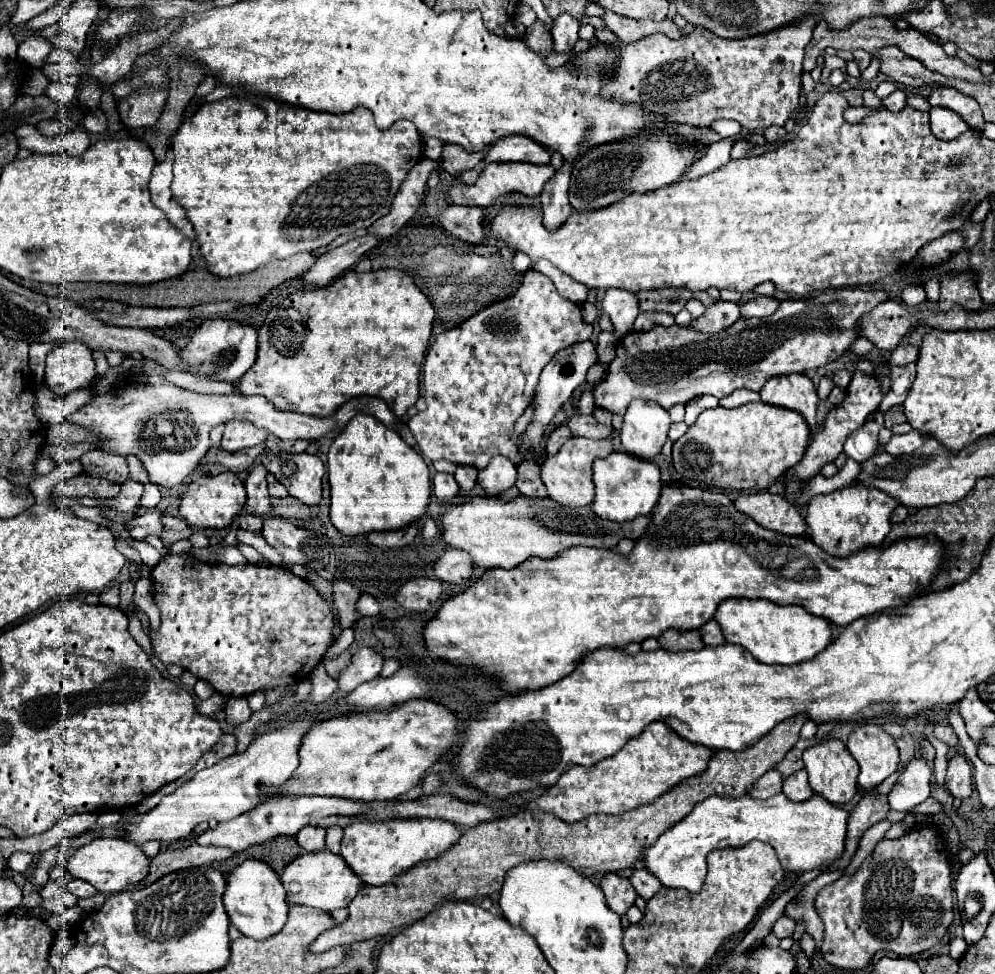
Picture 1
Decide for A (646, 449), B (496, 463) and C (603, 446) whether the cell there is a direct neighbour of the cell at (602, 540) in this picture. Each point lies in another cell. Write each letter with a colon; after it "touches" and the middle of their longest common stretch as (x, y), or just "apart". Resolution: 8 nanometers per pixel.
A: apart
B: touches (496, 494)
C: touches (566, 505)

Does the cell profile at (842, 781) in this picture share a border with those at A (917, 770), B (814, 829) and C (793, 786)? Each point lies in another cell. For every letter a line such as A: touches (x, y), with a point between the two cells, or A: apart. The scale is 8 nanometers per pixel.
A: apart
B: touches (826, 799)
C: touches (808, 780)

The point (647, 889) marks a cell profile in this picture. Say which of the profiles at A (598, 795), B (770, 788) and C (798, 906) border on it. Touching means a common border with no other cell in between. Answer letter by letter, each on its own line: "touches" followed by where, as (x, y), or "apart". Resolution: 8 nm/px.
A: apart
B: apart
C: apart

